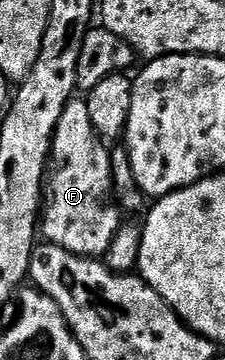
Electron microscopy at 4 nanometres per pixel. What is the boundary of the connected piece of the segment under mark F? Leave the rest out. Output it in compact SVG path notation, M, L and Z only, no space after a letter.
M79 96L72 98L51 139L50 170L45 182L45 205L41 210L41 234L57 248L65 248L65 252L73 252L83 258L103 256L121 225L121 210L113 197L111 184L111 156L108 147L102 145L106 146L93 128L86 101Z

